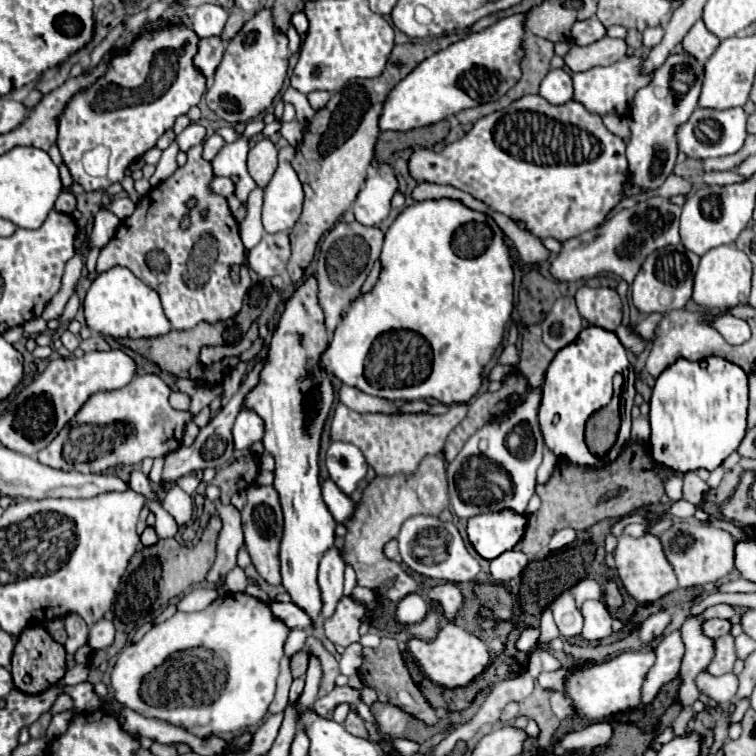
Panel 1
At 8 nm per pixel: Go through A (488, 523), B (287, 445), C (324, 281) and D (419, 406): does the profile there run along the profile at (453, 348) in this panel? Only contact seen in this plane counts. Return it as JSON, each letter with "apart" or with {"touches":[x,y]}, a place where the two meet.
{"A":"apart","B":{"touches":[323,354]},"C":{"touches":[343,314]},"D":{"touches":[415,400]}}

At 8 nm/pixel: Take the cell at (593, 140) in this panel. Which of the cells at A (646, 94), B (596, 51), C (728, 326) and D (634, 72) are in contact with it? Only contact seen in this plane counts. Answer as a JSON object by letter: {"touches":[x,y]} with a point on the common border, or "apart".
{"A":{"touches":[627,161]},"B":"apart","C":"apart","D":{"touches":[586,107]}}

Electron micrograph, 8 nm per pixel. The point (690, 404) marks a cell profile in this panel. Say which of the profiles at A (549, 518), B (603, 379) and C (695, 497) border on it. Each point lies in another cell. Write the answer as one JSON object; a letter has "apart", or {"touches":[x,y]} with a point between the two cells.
{"A":{"touches":[655,462]},"B":"apart","C":{"touches":[690,471]}}

